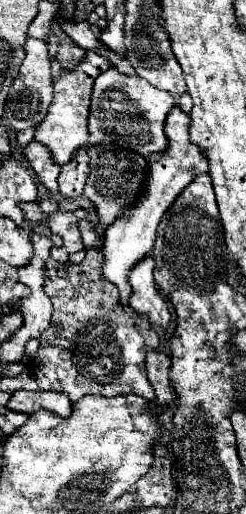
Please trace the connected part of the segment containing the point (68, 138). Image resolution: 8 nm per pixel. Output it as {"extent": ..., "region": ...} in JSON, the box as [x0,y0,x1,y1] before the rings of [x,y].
{"extent":[35,52,111,164],"region":[[[85,52],[81,62],[71,72],[61,72],[53,80],[55,96],[53,96],[53,102],[47,110],[47,116],[35,128],[35,140],[49,146],[49,150],[53,152],[53,158],[55,158],[57,164],[67,164],[73,158],[73,152],[77,152],[77,148],[87,142],[87,138],[89,138],[87,114],[89,114],[93,82],[107,68],[111,68],[111,62],[105,56],[101,56],[97,52]]]}

